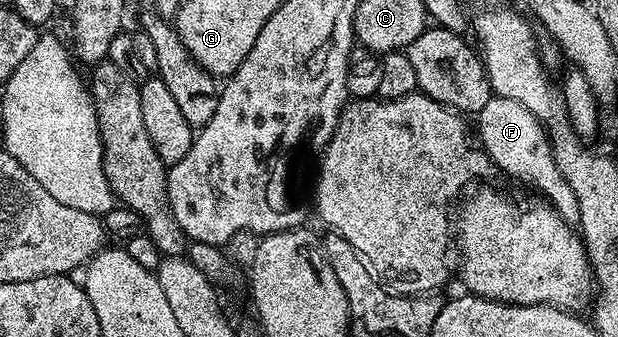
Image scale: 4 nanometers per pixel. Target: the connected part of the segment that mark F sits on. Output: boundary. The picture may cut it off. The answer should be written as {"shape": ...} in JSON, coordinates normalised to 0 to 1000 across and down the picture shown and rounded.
{"shape":[[[796,282],[791,303],[780,318],[770,347],[775,392],[773,424],[796,490],[824,522],[866,546],[874,579],[896,611],[916,665],[934,671],[939,659],[939,611],[919,540],[901,504],[895,478],[892,427],[885,415],[883,389],[871,350],[856,335],[850,315],[824,291]]]}

